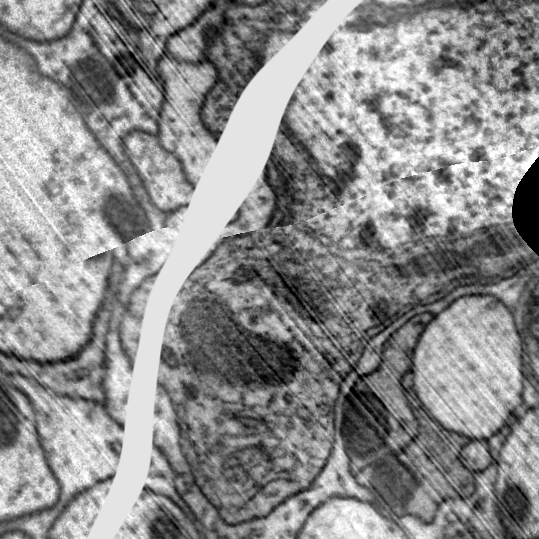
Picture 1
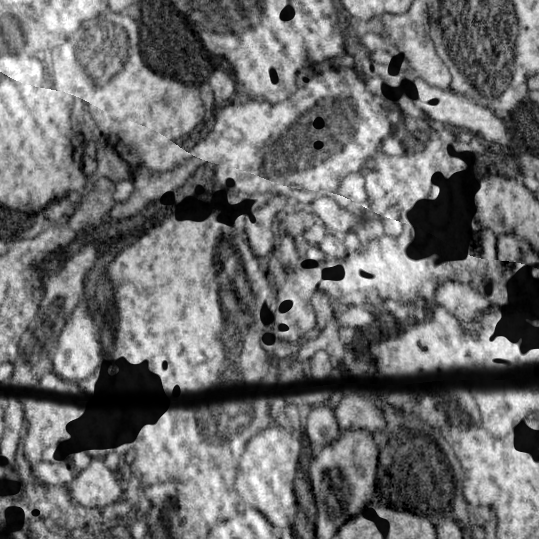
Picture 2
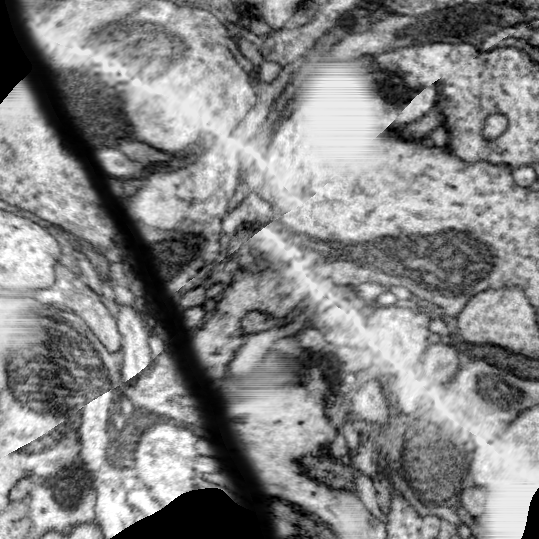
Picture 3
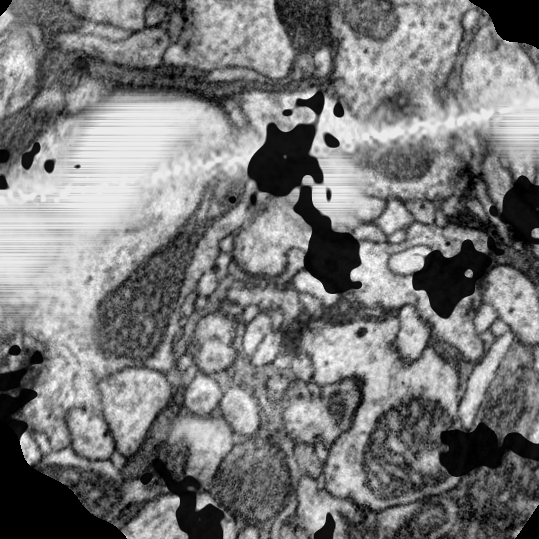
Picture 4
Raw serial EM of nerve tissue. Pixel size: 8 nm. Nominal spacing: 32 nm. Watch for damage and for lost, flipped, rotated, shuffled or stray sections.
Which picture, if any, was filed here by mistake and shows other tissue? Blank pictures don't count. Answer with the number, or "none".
1

